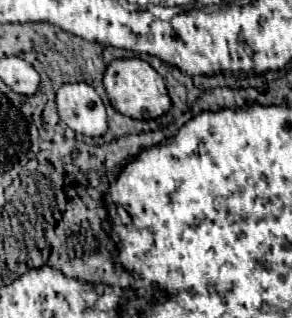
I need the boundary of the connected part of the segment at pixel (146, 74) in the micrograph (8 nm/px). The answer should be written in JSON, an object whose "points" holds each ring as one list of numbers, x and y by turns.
{"points":[[139,58,115,60,107,68,103,84,111,100,111,106,123,116,129,116,135,120,151,120,151,118,163,116,171,108,171,98,165,88,165,80,145,60,139,60]]}

